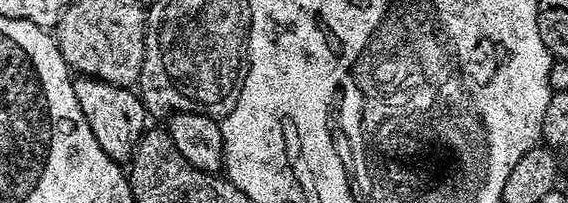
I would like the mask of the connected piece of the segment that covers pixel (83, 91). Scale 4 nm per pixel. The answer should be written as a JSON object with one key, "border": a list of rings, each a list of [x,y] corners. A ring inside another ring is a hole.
{"border":[[[94,79],[75,81],[77,103],[81,103],[81,115],[85,115],[85,123],[89,123],[89,131],[93,131],[93,139],[101,143],[101,151],[109,155],[109,159],[120,163],[130,162],[135,154],[139,138],[148,128],[149,114],[143,105],[138,92],[122,85],[110,85]]]}

